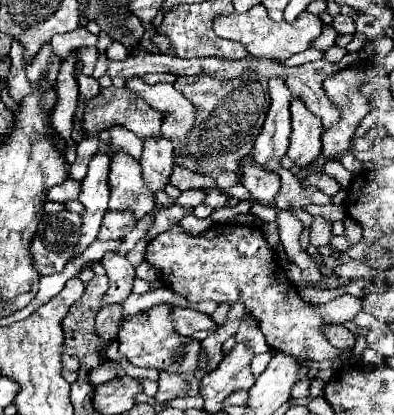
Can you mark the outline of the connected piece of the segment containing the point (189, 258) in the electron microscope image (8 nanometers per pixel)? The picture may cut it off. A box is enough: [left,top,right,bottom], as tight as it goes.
[146,224,362,370]

